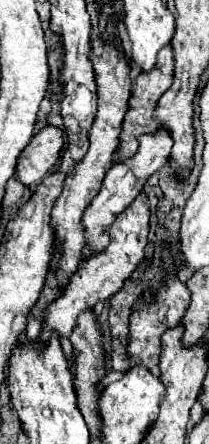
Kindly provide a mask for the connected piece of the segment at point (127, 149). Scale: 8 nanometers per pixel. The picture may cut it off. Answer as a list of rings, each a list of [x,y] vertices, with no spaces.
[[[167,44],[165,48],[161,48],[159,56],[157,56],[157,64],[153,66],[151,72],[141,72],[135,80],[135,88],[133,88],[133,94],[131,94],[131,100],[129,100],[129,112],[125,116],[125,122],[123,122],[123,132],[121,132],[121,144],[119,144],[119,154],[121,154],[121,160],[123,158],[129,158],[133,156],[133,152],[137,152],[139,148],[139,136],[141,134],[151,134],[157,130],[157,120],[153,120],[153,110],[157,106],[157,100],[161,98],[161,94],[169,88],[173,80],[173,48],[171,44]]]

